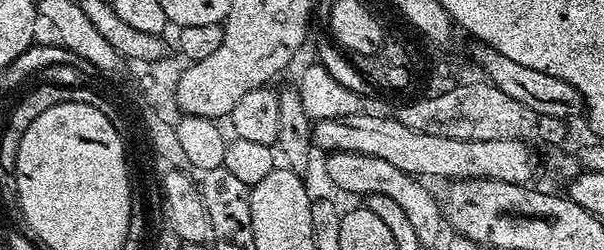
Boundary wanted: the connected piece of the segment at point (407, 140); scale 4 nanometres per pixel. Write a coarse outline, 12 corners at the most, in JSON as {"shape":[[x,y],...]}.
{"shape":[[396,117],[317,120],[321,153],[406,174],[531,185],[533,145],[434,138]]}

